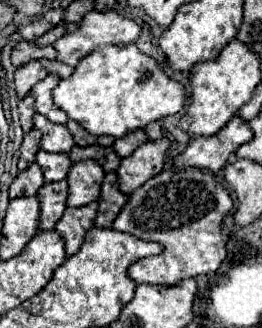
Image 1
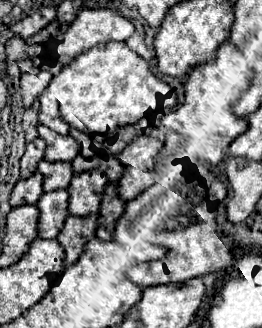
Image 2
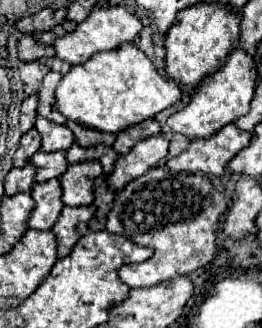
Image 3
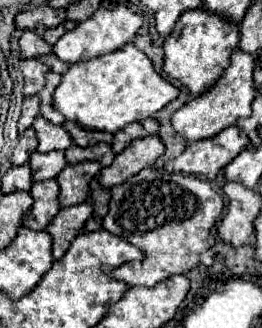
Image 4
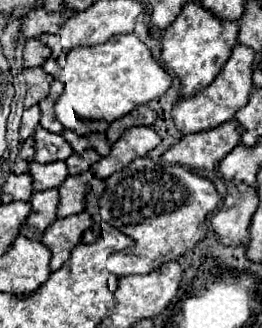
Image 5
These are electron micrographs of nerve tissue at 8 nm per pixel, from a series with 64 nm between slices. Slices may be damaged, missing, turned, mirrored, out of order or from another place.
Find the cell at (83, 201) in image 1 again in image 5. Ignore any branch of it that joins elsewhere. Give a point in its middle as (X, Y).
(72, 195)

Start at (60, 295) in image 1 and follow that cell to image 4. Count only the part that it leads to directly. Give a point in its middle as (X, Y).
(75, 294)

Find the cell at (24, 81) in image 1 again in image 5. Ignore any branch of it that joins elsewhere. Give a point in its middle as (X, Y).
(38, 83)

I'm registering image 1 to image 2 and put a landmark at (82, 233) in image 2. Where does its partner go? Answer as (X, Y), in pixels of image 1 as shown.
(79, 223)

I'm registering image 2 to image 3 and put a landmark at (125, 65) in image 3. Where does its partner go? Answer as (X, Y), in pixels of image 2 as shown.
(116, 64)

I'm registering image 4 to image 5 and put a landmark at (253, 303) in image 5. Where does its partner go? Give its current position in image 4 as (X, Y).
(255, 313)

